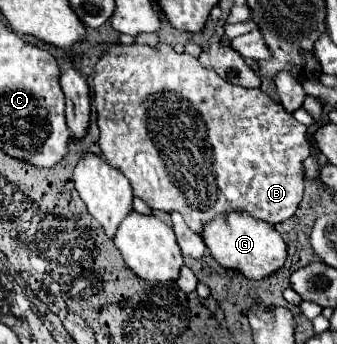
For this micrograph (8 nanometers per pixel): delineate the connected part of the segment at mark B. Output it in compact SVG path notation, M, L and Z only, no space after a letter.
M159 43L159 47L151 47L151 45L121 47L121 53L111 57L111 59L105 59L105 55L103 55L101 61L99 61L99 67L95 71L95 77L93 77L93 89L95 89L93 101L95 101L95 109L97 109L97 115L99 115L97 125L99 125L99 131L101 131L99 147L103 151L103 157L107 157L107 161L113 167L123 171L123 175L129 179L129 183L133 187L133 193L137 197L141 197L151 209L161 209L161 211L167 211L167 213L179 211L183 215L185 223L195 233L199 233L203 223L207 223L209 219L223 215L223 213L229 213L229 211L247 211L249 215L263 219L271 225L277 225L277 223L289 219L295 213L295 209L297 209L297 205L303 197L303 181L305 181L303 179L303 159L307 159L307 155L311 155L309 143L305 139L307 127L297 123L293 115L289 115L279 103L275 103L261 89L245 89L245 87L227 83L225 79L215 75L215 71L203 69L201 63L195 57L191 57L185 51L177 53L167 43Z

